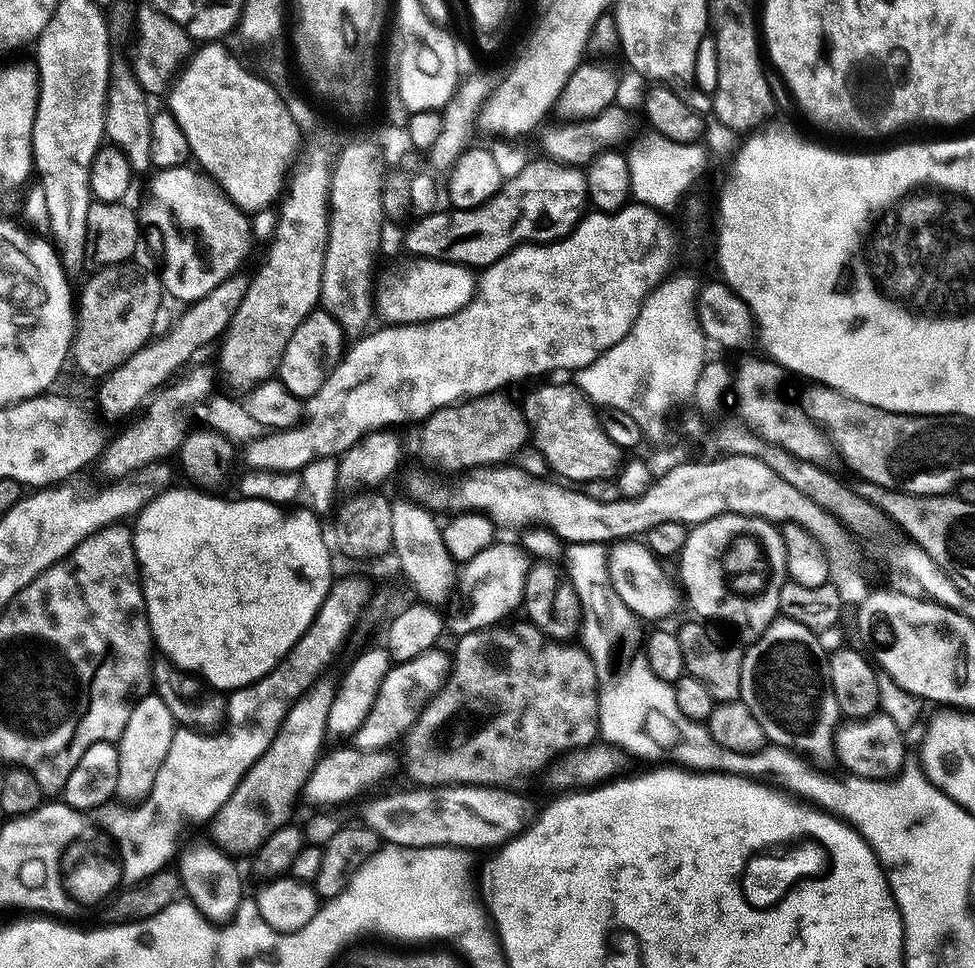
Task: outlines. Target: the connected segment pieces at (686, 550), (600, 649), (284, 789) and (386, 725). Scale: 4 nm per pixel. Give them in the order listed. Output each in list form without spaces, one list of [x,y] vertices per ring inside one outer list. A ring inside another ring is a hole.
[[[727,512],[718,518],[695,525],[686,538],[678,557],[680,563],[680,580],[686,604],[693,608],[705,621],[722,622],[722,584],[720,584],[720,558],[734,558],[746,554],[746,560],[764,560],[782,556],[782,534],[777,525],[757,516],[743,516]],[[684,583],[684,584],[683,584]],[[708,619],[708,620],[707,620]]]
[[[569,544],[566,548],[566,556],[567,552],[566,575],[578,594],[582,617],[582,627],[578,633],[579,639],[582,641],[582,647],[590,654],[594,666],[597,668],[604,662],[604,670],[608,670],[609,666],[614,663],[612,652],[619,650],[623,640],[635,638],[638,617],[628,609],[626,602],[622,602],[622,598],[618,598],[618,594],[612,588],[609,568],[610,552],[605,545]]]
[[[328,674],[321,676],[292,703],[278,734],[274,734],[274,742],[270,742],[262,758],[250,766],[242,782],[238,782],[234,794],[226,798],[224,805],[212,817],[210,840],[222,851],[229,854],[255,853],[262,842],[274,834],[274,830],[293,819],[292,806],[301,797],[306,778],[325,751],[324,740],[329,739],[328,719],[337,685],[337,681],[330,677]]]
[[[439,647],[418,654],[418,658],[410,658],[401,664],[393,663],[392,669],[382,678],[382,686],[378,686],[378,698],[374,698],[374,706],[370,706],[370,714],[355,732],[354,744],[359,751],[376,754],[379,748],[388,748],[392,743],[407,736],[414,722],[422,714],[425,706],[432,701],[437,690],[447,679],[450,671],[450,656]]]

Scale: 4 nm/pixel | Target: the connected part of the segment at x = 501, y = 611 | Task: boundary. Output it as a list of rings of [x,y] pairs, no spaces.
[[[494,543],[486,550],[482,550],[482,554],[467,561],[468,605],[453,620],[450,620],[450,632],[453,632],[453,637],[459,638],[471,632],[477,632],[480,628],[499,625],[509,619],[507,616],[515,608],[517,611],[523,605],[530,557],[523,548],[515,543],[512,544]]]

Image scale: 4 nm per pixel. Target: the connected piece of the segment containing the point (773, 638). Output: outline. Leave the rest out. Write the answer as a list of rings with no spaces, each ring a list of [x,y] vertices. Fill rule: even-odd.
[[[777,618],[772,625],[755,637],[752,645],[744,648],[742,658],[742,682],[740,699],[758,718],[765,741],[777,744],[780,748],[790,748],[808,758],[817,758],[833,751],[833,737],[842,717],[840,707],[834,698],[834,690],[828,681],[826,651],[820,645],[821,637],[812,632],[802,622]]]

